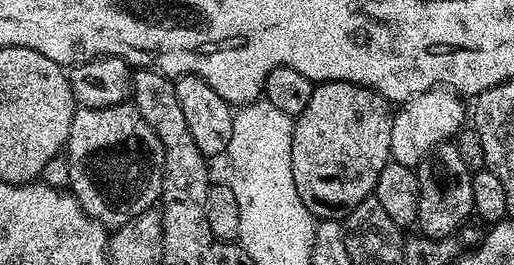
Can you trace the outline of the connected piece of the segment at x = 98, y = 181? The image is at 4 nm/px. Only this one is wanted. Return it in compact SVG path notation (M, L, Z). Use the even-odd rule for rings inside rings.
M132 102L106 108L78 107L73 113L73 125L69 131L67 159L71 166L69 188L71 195L81 203L81 208L91 218L106 226L120 226L131 222L139 214L150 211L160 201L161 183L165 177L163 146L147 126L143 114Z

